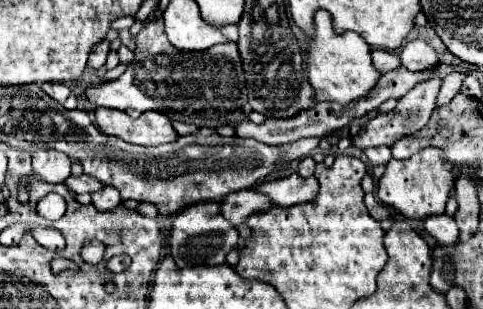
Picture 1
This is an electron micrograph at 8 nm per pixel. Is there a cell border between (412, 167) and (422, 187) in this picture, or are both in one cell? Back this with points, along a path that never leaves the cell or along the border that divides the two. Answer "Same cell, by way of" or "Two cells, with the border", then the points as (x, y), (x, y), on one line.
Same cell, by way of (418, 177)

